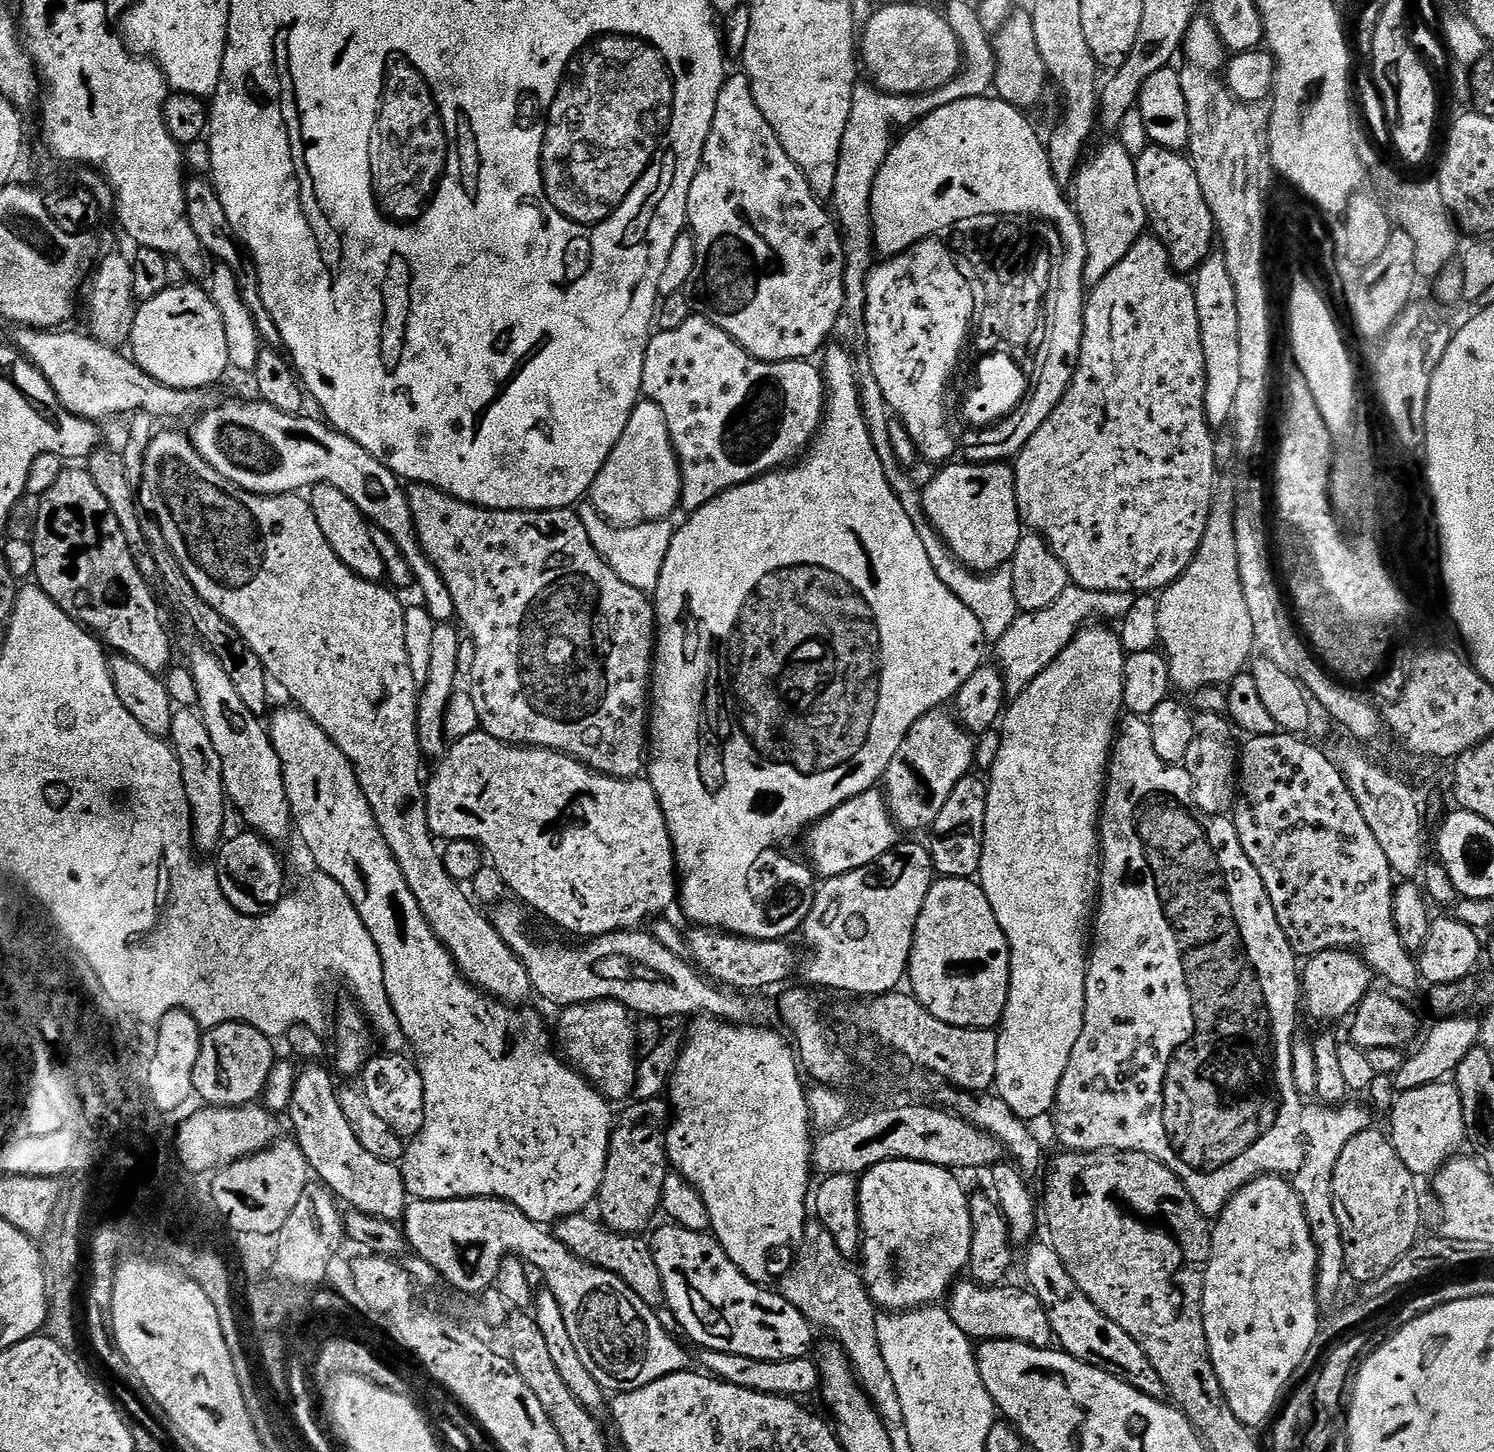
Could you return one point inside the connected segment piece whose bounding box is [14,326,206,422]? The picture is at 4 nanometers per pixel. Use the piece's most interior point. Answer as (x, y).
(93, 381)

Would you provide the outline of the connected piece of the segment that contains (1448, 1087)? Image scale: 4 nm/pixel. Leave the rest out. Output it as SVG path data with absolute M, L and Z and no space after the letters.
M1452 1082L1427 1084L1403 1093L1402 1098L1395 1101L1390 1118L1392 1144L1402 1162L1416 1178L1428 1175L1431 1177L1439 1172L1445 1162L1461 1151L1460 1143L1463 1145L1466 1140L1460 1092Z

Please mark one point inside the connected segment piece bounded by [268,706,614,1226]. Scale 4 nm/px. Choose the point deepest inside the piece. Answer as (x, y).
(505, 1118)

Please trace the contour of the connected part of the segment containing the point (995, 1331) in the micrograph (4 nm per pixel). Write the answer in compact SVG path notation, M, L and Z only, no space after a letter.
M970 1278L958 1280L948 1296L948 1309L955 1325L974 1342L1014 1340L1033 1348L1049 1347L1054 1337L1043 1304L1029 1289L1010 1285L988 1288Z

